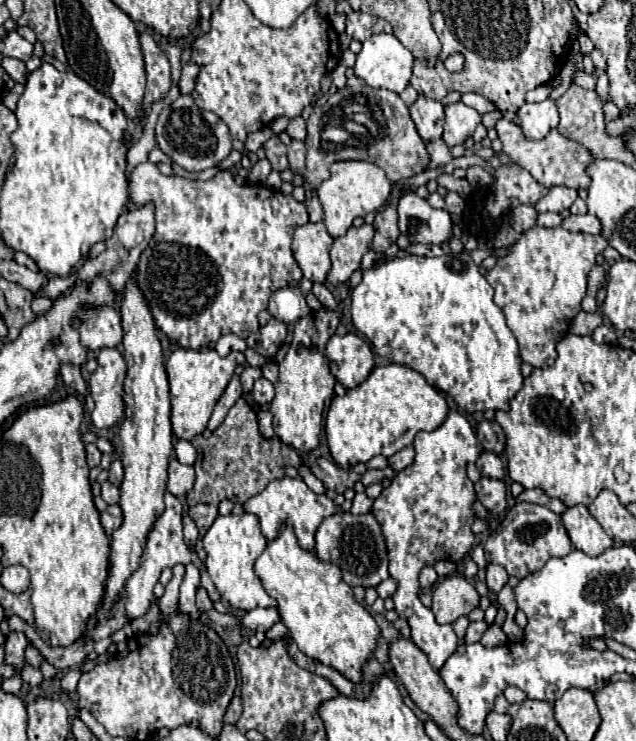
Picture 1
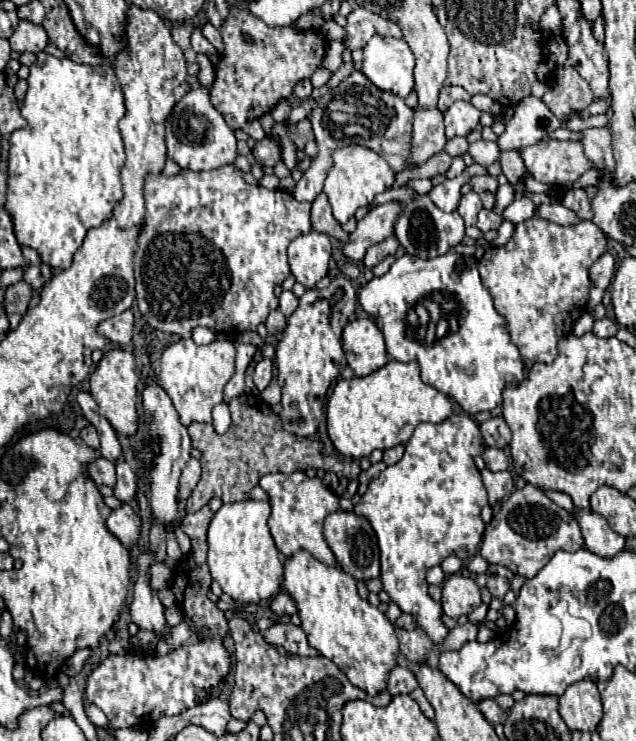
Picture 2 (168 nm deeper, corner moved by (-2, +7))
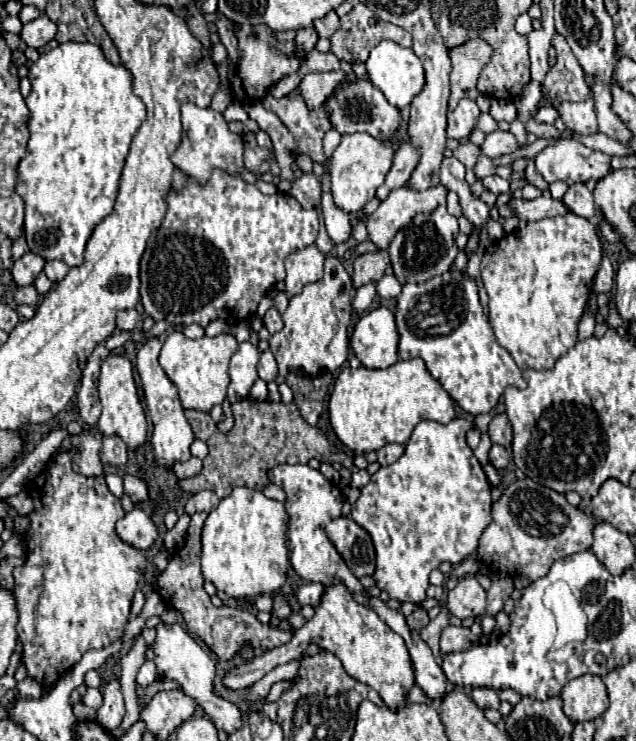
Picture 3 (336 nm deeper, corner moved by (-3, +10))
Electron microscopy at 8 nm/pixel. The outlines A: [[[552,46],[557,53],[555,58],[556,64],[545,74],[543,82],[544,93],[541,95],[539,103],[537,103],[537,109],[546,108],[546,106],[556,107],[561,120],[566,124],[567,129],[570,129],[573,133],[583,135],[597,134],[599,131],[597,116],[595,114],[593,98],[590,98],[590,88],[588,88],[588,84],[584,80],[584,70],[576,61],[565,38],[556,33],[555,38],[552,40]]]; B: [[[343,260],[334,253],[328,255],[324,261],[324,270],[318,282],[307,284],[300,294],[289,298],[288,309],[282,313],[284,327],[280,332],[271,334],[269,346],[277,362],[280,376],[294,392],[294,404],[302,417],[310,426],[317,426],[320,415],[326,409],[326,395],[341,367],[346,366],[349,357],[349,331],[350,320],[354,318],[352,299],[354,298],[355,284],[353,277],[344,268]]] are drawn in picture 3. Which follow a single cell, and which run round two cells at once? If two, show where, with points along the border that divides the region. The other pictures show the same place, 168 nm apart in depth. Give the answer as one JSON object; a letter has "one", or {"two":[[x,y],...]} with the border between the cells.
{"A":{"two":[[589,99],[584,101],[564,101],[556,107]]},"B":"one"}

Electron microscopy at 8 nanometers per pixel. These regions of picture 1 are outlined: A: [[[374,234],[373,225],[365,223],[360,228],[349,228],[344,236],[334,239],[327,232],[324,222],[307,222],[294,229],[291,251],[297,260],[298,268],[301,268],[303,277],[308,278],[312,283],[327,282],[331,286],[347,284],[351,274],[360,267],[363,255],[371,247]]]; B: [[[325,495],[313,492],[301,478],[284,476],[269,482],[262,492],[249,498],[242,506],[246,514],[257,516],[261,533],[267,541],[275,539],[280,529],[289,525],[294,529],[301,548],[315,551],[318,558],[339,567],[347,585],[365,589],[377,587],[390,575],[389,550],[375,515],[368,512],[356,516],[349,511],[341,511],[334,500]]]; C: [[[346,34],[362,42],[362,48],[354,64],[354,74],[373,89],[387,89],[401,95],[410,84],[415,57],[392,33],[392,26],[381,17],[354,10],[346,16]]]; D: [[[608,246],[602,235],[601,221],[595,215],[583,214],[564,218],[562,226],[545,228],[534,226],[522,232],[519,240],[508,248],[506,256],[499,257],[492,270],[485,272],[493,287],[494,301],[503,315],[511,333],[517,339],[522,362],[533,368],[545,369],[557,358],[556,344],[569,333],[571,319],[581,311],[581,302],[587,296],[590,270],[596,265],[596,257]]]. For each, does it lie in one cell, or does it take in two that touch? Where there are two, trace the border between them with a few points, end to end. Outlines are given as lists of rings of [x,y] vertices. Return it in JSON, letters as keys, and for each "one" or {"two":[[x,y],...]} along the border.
{"A":{"two":[[334,239],[328,250],[331,266],[325,276],[326,281]]},"B":{"two":[[337,508],[316,528],[314,533],[314,550]]},"C":{"two":[[391,33],[385,31],[372,33],[362,43]]},"D":{"two":[[561,226],[575,232],[581,231],[601,235]]}}

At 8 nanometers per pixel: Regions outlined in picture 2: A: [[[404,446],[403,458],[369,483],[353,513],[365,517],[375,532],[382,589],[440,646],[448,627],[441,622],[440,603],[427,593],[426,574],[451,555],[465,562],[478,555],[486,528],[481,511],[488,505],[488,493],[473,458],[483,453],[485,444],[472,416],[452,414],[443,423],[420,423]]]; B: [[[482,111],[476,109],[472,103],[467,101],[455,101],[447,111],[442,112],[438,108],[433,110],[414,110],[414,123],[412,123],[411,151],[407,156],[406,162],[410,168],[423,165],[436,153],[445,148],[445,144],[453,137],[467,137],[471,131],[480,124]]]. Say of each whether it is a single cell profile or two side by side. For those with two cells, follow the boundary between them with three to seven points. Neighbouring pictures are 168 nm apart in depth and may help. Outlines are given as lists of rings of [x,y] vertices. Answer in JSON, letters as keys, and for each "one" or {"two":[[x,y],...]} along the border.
{"A":"one","B":{"two":[[444,112],[443,135],[447,140]]}}

